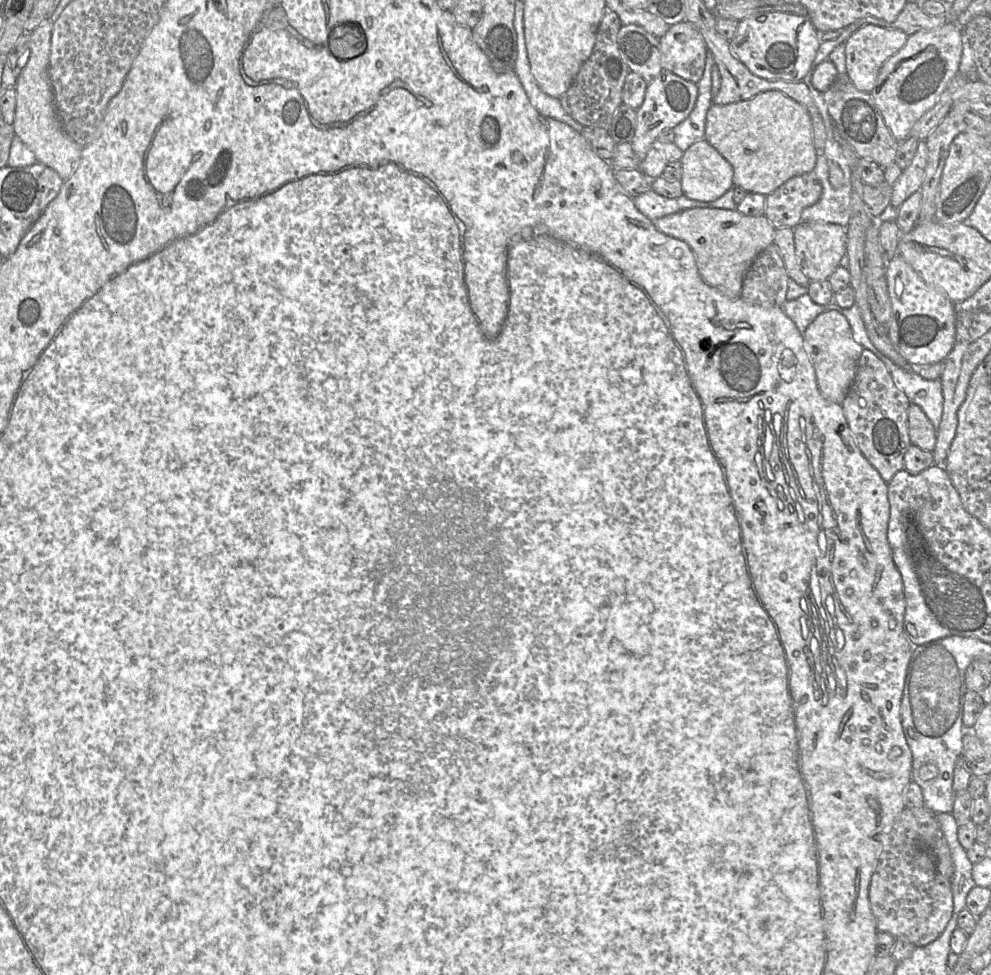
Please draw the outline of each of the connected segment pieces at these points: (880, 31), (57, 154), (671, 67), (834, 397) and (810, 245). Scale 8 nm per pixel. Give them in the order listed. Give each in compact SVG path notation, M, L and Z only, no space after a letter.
M867 24L852 33L844 42L846 70L854 86L863 92L871 93L875 87L880 69L884 63L904 47L908 35L899 29L888 29Z
M45 20L27 34L29 58L17 76L14 88L16 109L13 129L15 135L35 154L39 163L54 169L65 180L78 165L83 147L66 135L56 113L49 77L52 28L53 22Z
M686 20L669 26L666 34L659 38L659 43L661 65L664 70L693 83L700 81L705 70L708 48L702 35L689 21Z
M836 310L823 312L811 322L802 336L820 392L829 401L842 404L854 381L858 360L864 349L854 340L848 320Z
M824 222L800 223L793 229L801 271L811 280L828 280L846 254L845 227Z

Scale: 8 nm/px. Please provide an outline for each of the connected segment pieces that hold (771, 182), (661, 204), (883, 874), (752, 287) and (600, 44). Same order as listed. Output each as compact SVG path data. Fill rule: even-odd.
M777 90L749 100L712 104L706 115L705 140L733 167L733 184L747 193L769 195L790 178L814 170L817 154L806 109Z
M648 190L633 197L637 210L654 222L664 216L675 214L691 208L708 208L708 202L692 200L684 195L678 198L667 198Z
M905 808L884 833L878 861L871 877L869 902L877 931L895 938L906 938L916 947L935 941L945 930L954 914L951 879L937 873L933 848L940 838L945 838L937 813L926 808Z
M775 245L760 252L747 270L741 297L762 307L781 307L787 300L789 276Z
M606 7L596 32L596 40L590 57L582 64L571 86L559 99L567 114L583 127L599 127L607 131L615 112L623 104L623 86L631 69L617 42L621 26L619 16Z

